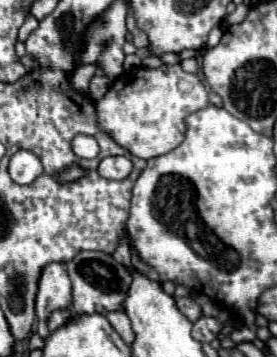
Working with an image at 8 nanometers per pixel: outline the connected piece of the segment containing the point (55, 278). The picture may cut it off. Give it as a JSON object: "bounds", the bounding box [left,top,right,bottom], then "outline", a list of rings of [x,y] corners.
{"bounds":[37,264,71,336],"outline":[[[49,264],[41,272],[39,292],[37,292],[37,332],[41,336],[49,334],[47,320],[51,312],[65,310],[71,306],[71,280],[63,264]]]}

